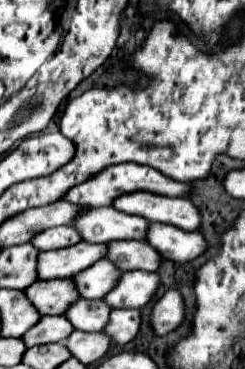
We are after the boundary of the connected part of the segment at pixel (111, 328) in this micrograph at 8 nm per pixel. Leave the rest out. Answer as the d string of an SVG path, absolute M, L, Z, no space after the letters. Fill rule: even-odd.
M115 309L111 311L111 321L105 327L105 333L111 335L117 345L125 345L137 337L139 329L141 329L139 309Z

